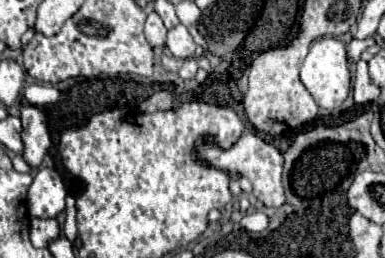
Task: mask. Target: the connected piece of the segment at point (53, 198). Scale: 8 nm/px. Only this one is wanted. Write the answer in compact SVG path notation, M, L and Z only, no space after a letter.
M41 168L29 186L29 214L35 218L55 218L65 210L65 196L67 190L59 172L55 168Z

